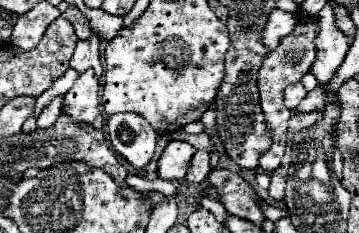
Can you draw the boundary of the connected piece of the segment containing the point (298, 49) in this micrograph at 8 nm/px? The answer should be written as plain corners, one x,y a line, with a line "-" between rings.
304,17
296,23
296,27
292,29
290,35
280,39
280,45
270,51
264,57
264,63
260,65
258,71
258,91
260,91
260,105
264,111
264,117
268,121
268,127
272,129
272,147
260,157
260,169
266,173
272,173
284,155
284,145
286,145
286,125
290,119
290,111
284,105
284,89
290,83
298,83
302,79
304,73
310,71
314,57
316,57
316,47
314,47
314,39
320,33
320,25
316,23
316,17

